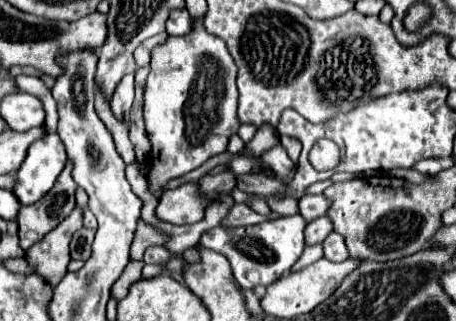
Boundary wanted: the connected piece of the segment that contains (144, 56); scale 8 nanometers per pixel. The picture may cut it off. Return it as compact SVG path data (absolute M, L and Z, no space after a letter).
M159 33L159 35L155 35L155 37L151 37L151 39L143 41L143 43L135 49L135 53L133 53L137 67L147 67L147 65L149 65L149 61L151 61L151 49L153 49L155 45L163 43L165 39L167 39L167 33Z

